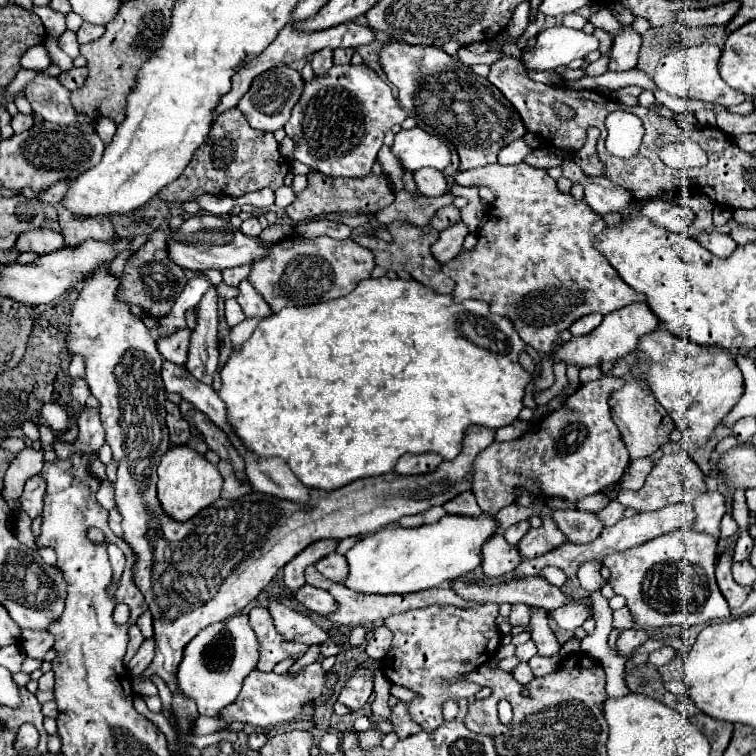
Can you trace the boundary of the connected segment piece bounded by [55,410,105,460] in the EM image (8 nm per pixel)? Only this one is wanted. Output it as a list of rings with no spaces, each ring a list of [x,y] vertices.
[[[83,410],[79,416],[79,436],[73,444],[61,444],[55,440],[55,452],[61,460],[67,460],[75,454],[97,454],[105,444],[105,432],[99,420],[99,412]]]

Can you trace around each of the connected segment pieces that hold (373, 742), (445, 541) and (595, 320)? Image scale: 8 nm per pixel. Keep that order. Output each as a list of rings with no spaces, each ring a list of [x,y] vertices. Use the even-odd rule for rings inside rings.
[[[373,722],[373,726],[371,726],[367,732],[357,732],[357,730],[351,730],[351,732],[355,734],[359,746],[361,746],[365,752],[371,750],[373,746],[379,746],[379,744],[383,742],[383,738],[385,738],[385,734],[377,730],[377,722]]]
[[[447,514],[439,524],[419,528],[385,526],[375,534],[367,534],[349,550],[349,574],[343,580],[343,586],[359,594],[385,596],[421,592],[437,588],[443,582],[465,578],[481,564],[481,546],[495,530],[497,522],[489,514],[479,518]]]
[[[589,314],[589,316],[583,316],[581,320],[577,320],[575,324],[571,324],[569,332],[573,336],[583,336],[583,334],[589,334],[591,330],[595,330],[603,320],[603,314]]]

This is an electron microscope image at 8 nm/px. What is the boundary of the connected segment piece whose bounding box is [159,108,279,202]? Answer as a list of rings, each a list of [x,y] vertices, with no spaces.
[[[231,108],[215,120],[207,140],[199,146],[183,176],[167,184],[159,196],[167,202],[185,202],[203,194],[225,194],[237,198],[265,186],[271,190],[279,188],[279,144],[271,132],[251,128],[239,108]]]

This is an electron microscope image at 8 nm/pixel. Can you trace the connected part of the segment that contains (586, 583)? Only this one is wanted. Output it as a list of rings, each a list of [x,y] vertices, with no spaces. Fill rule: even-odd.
[[[585,562],[585,564],[579,568],[579,572],[577,572],[577,578],[579,578],[581,586],[583,586],[589,594],[595,592],[595,590],[601,590],[601,588],[605,586],[605,580],[603,580],[603,576],[599,574],[599,568],[601,568],[599,562]]]

